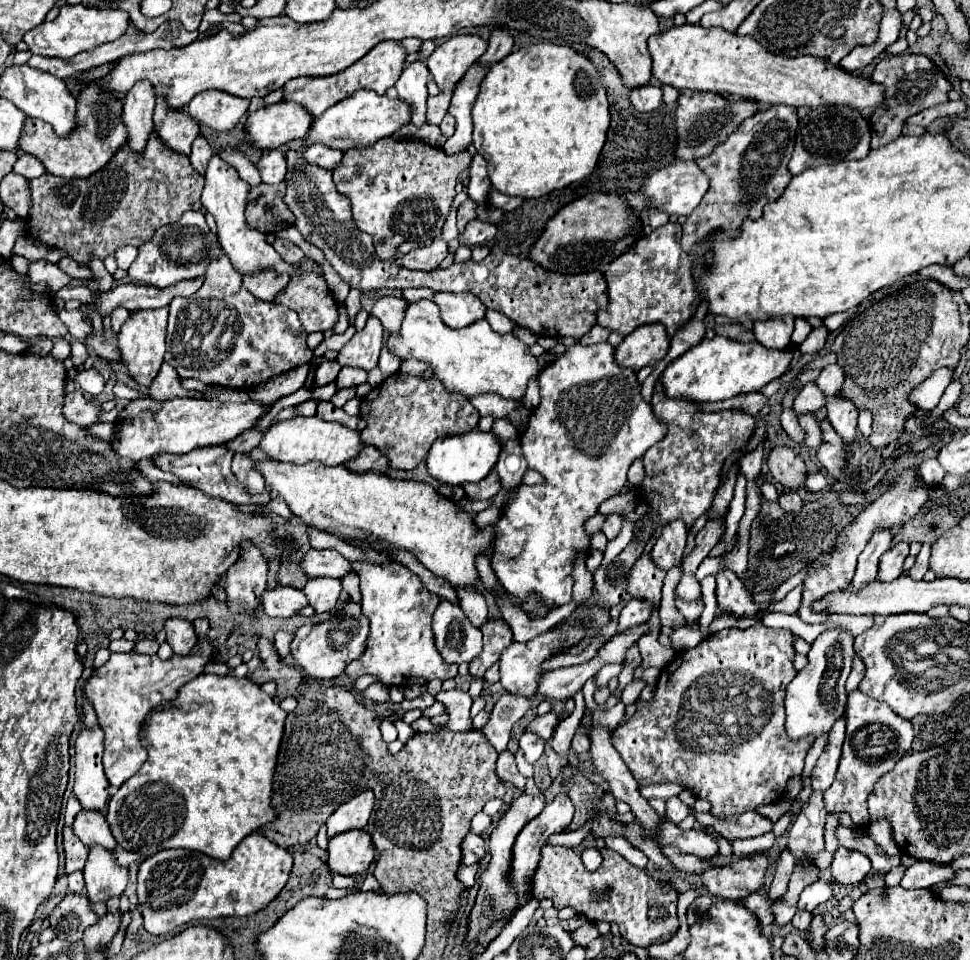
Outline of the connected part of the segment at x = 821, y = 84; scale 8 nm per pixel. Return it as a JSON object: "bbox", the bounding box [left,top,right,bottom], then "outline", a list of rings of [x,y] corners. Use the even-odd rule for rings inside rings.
{"bbox":[648,24,884,118],"outline":[[[700,24],[674,26],[666,34],[648,40],[648,52],[654,60],[654,78],[678,90],[702,90],[716,94],[738,94],[766,104],[806,106],[850,106],[864,118],[870,118],[884,102],[884,86],[870,82],[860,74],[850,74],[832,62],[814,56],[788,58],[770,54],[752,36],[738,36],[722,28],[702,28]]]}

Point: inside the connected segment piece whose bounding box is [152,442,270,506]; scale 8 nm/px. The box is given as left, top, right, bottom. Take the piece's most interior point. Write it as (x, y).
(208, 469)

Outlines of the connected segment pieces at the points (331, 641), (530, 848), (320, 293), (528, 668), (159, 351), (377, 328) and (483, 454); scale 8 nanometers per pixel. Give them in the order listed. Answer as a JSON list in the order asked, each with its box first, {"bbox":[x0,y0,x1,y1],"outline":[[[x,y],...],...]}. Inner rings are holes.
[{"bbox":[292,602,368,680],"outline":[[[348,602],[336,618],[322,622],[322,624],[306,624],[298,628],[294,640],[292,640],[292,658],[294,664],[302,670],[304,676],[312,680],[334,680],[344,672],[344,668],[362,656],[366,648],[366,636],[368,636],[368,618],[362,614],[360,606],[354,602]]]},{"bbox":[514,794,574,906],"outline":[[[558,794],[542,814],[538,814],[534,820],[530,820],[522,832],[516,838],[514,844],[514,884],[518,890],[518,906],[526,904],[526,884],[530,878],[530,870],[538,866],[540,848],[546,844],[546,838],[554,832],[566,830],[566,826],[572,822],[574,816],[574,804],[570,802],[568,794]]]},{"bbox":[274,270,338,332],"outline":[[[300,270],[300,274],[290,276],[290,282],[278,292],[274,304],[284,304],[294,310],[306,332],[326,332],[338,322],[338,302],[324,276],[316,272]]]},{"bbox":[498,622,584,694],"outline":[[[570,622],[568,626],[562,626],[558,630],[550,630],[550,632],[542,634],[542,636],[530,640],[530,642],[512,642],[502,652],[500,662],[498,662],[500,664],[500,684],[506,686],[506,690],[512,692],[512,694],[532,694],[536,690],[536,686],[538,686],[538,678],[542,676],[540,664],[546,658],[560,652],[562,648],[572,646],[572,644],[576,644],[576,642],[580,642],[584,638],[584,630],[570,630],[574,626],[578,626],[578,622]]]},{"bbox":[118,308,168,386],"outline":[[[168,308],[138,310],[138,312],[132,312],[132,316],[124,322],[122,330],[118,332],[120,362],[128,368],[130,378],[134,378],[142,386],[148,386],[154,380],[154,376],[158,374],[158,370],[160,370],[162,362],[164,362],[166,320],[168,320]]]},{"bbox":[338,316,382,370],"outline":[[[370,316],[364,330],[358,330],[338,352],[338,364],[340,366],[354,366],[362,370],[372,370],[378,364],[378,356],[382,350],[382,324]]]},{"bbox":[426,430,500,486],"outline":[[[470,430],[470,432],[458,434],[458,436],[438,438],[428,450],[426,468],[428,468],[428,474],[432,478],[436,478],[438,482],[450,484],[450,486],[462,486],[464,482],[482,480],[496,464],[498,454],[500,454],[500,442],[492,432]]]}]

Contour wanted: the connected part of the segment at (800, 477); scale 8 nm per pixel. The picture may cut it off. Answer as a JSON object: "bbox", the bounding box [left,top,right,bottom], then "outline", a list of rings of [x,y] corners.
{"bbox":[768,446,808,490],"outline":[[[774,446],[768,454],[768,468],[770,474],[790,490],[800,490],[806,486],[808,468],[802,460],[802,456],[788,448],[788,446]]]}

